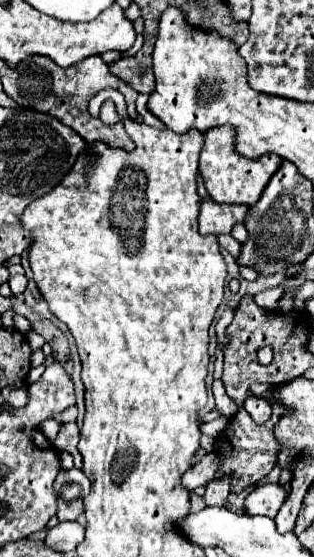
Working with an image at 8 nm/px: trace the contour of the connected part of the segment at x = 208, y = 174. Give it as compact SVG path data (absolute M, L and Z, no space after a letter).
M224 125L215 127L204 134L203 150L199 158L199 170L205 178L205 188L209 196L215 202L225 204L255 204L261 198L261 192L265 190L265 184L269 184L271 176L281 166L281 158L277 156L261 156L259 160L243 158L235 152L235 128Z

